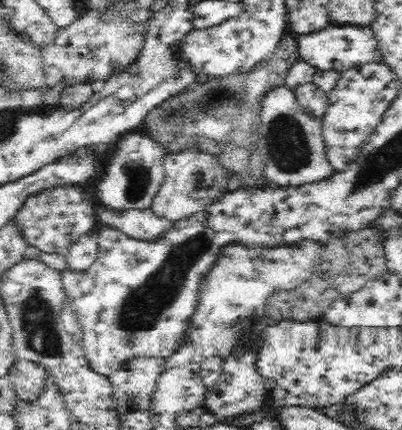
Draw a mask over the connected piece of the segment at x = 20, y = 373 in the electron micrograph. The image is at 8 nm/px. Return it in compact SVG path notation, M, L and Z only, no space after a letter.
M19 359L8 377L14 383L19 402L26 407L37 401L48 387L47 370L36 363Z

